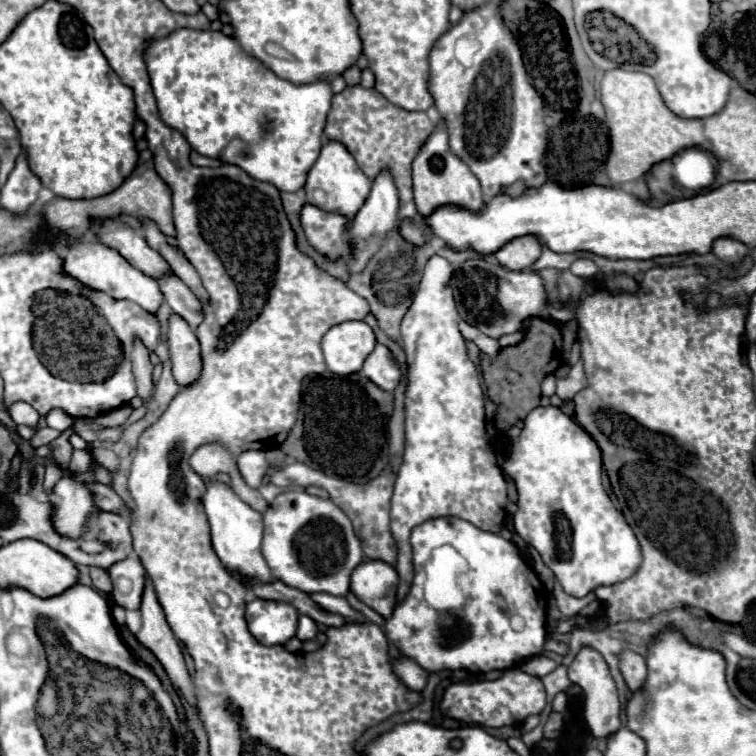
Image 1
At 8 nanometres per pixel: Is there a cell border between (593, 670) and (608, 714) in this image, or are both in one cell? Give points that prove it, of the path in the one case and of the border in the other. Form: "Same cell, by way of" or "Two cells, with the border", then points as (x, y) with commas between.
Same cell, by way of (598, 689)

